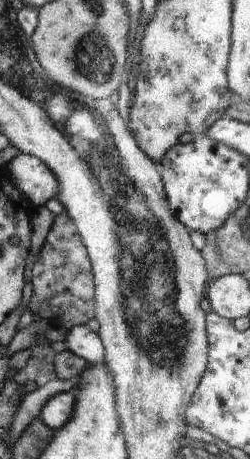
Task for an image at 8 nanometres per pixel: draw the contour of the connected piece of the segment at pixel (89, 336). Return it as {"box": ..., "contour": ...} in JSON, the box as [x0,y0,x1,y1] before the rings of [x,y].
{"box":[64,325,105,365],"contour":[[[87,325],[70,329],[64,342],[68,350],[81,356],[90,365],[105,359],[105,346],[101,342],[101,336],[98,332],[90,330]]]}

